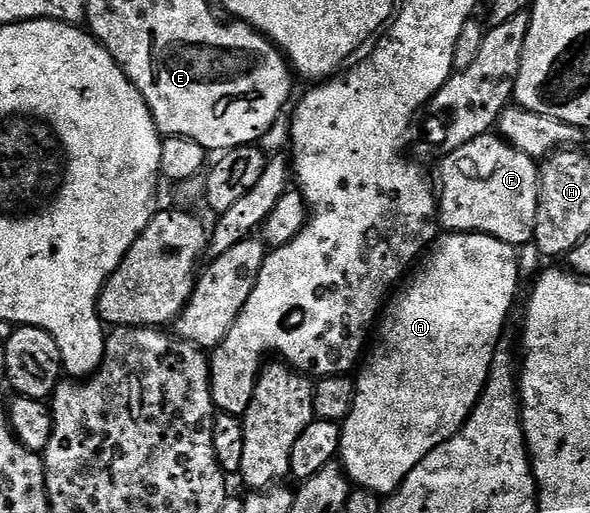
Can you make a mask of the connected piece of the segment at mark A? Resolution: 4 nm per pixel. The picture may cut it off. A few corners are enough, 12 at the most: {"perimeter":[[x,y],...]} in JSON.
{"perimeter":[[443,233],[387,301],[341,423],[393,494],[482,395],[515,247]]}

